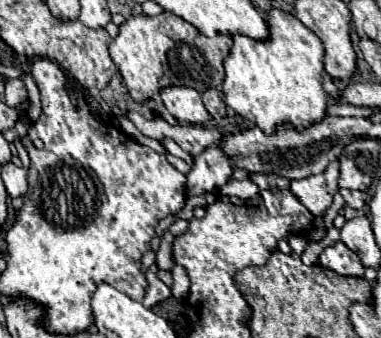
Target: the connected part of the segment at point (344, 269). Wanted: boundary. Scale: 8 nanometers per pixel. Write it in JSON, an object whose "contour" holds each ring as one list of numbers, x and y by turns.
{"contour":[[336,242,324,248,320,254,320,264,342,276,364,276,360,256,354,250,350,250,344,242]]}

